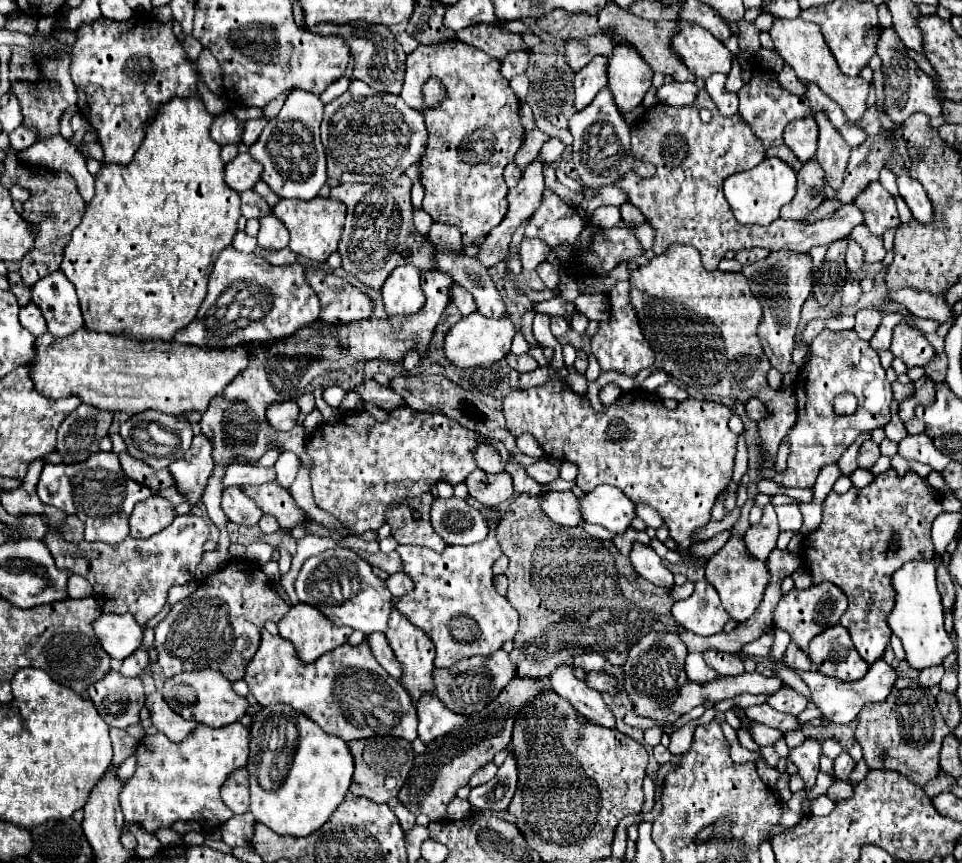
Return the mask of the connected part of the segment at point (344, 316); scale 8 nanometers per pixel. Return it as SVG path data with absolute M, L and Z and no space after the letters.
M307 271L307 281L315 289L321 301L321 321L323 323L351 323L371 317L373 303L357 287L349 285L345 279L323 273Z

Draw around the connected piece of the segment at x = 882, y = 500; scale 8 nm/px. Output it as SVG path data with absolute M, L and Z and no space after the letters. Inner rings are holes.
M889 469L863 489L851 487L843 495L831 491L823 505L821 525L803 539L803 563L813 577L813 585L831 581L847 595L849 607L841 615L839 625L849 631L855 649L869 665L883 657L891 637L887 627L887 615L895 603L891 575L907 561L933 559L931 523L941 513L941 497L927 479L915 471L899 475ZM893 533L899 537L899 551L889 549Z

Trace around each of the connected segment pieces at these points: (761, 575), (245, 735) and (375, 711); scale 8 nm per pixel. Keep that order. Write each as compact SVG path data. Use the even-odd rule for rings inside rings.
M733 535L725 543L725 547L709 559L707 569L705 569L705 579L719 593L721 603L727 609L729 617L737 623L745 623L755 613L759 603L763 601L763 593L765 593L765 587L769 583L769 571L767 571L767 565L763 561L759 561L751 553L747 553L743 539Z
M235 721L221 729L199 725L179 743L171 743L163 733L143 737L135 751L137 769L119 793L125 821L141 825L149 833L171 827L175 821L197 821L205 829L217 829L227 823L233 811L221 801L219 789L233 771L247 767L249 731L249 725Z
M263 629L261 645L255 657L251 659L251 663L247 665L243 681L249 685L259 707L271 707L279 703L289 705L295 711L303 713L313 723L317 723L325 733L337 735L347 743L353 739L367 739L375 735L393 735L393 737L403 737L407 741L413 741L417 737L417 711L411 703L409 693L403 689L399 681L391 679L391 675L387 675L383 667L379 667L367 643L361 643L357 647L351 647L345 643L333 649L331 653L321 655L321 659L317 659L315 663L305 665L303 661L299 661L295 647L289 641L281 639L279 635L271 635Z

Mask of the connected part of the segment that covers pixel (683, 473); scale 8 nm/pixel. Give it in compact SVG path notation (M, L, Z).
M553 381L549 385L531 387L527 391L511 391L503 399L503 415L513 437L531 433L547 457L575 463L579 467L575 485L579 485L583 493L593 491L601 483L607 483L621 489L635 505L645 503L657 509L669 527L671 537L679 541L679 545L689 545L691 533L709 523L711 507L717 495L723 493L731 483L737 435L727 427L727 421L733 411L715 401L689 397L671 411L663 407L657 393L631 391L609 405L605 413L595 413L587 397L579 397L563 381Z

